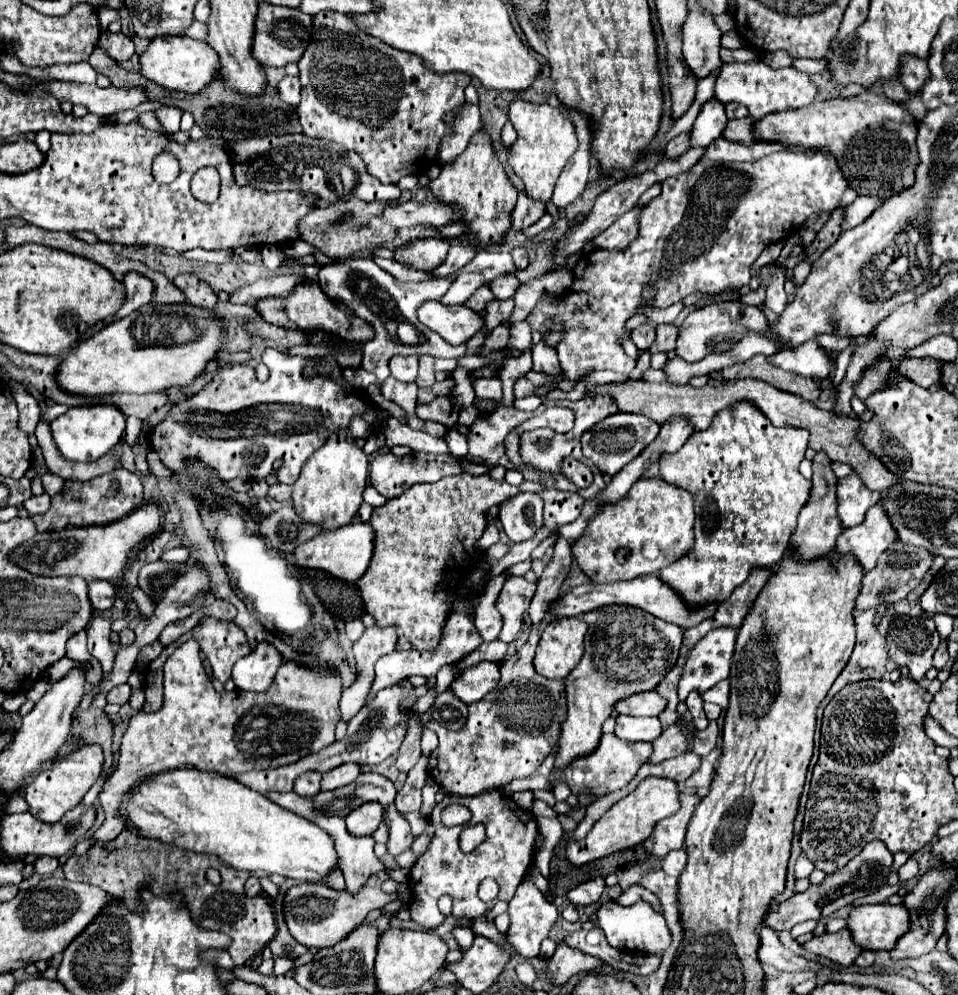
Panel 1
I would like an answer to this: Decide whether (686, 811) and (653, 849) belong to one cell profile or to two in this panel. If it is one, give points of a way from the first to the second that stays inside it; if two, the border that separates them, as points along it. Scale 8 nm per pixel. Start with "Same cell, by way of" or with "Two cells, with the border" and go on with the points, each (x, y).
Same cell, by way of (668, 839)

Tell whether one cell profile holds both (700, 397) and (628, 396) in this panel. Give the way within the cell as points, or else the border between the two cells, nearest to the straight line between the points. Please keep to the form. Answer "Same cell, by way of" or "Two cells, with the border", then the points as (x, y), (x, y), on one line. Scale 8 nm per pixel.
Same cell, by way of (630, 399)

